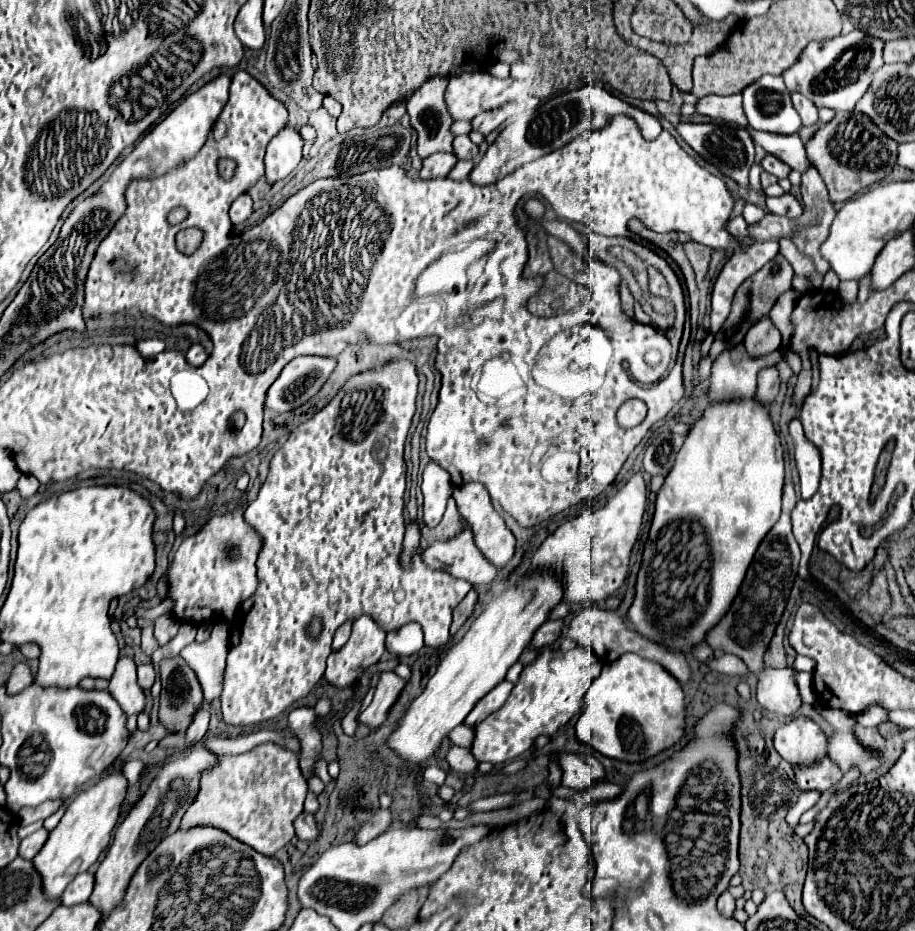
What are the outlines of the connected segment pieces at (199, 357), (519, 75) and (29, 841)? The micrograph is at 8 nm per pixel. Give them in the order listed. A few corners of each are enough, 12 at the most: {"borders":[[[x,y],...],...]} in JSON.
{"borders":[[[190,346],[186,360],[192,366],[202,366],[208,358],[204,346]],[[511,64],[524,84],[507,126],[470,172],[492,184],[628,114],[648,140],[660,120],[602,86],[540,104],[536,65]],[[48,830],[26,836],[20,842],[18,856],[24,860],[40,852],[48,838]]]}

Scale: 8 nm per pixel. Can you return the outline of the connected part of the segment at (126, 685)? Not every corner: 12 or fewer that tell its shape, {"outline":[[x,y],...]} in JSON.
{"outline":[[119,658],[110,694],[130,714],[144,708],[137,666]]}

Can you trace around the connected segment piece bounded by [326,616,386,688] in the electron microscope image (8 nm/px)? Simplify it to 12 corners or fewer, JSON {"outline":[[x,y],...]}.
{"outline":[[360,616],[330,654],[326,680],[352,686],[384,654],[384,630]]}

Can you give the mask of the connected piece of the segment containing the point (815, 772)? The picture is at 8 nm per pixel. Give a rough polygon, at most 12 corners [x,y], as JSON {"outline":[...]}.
{"outline":[[826,756],[820,764],[796,768],[798,786],[828,790],[842,778]]}

